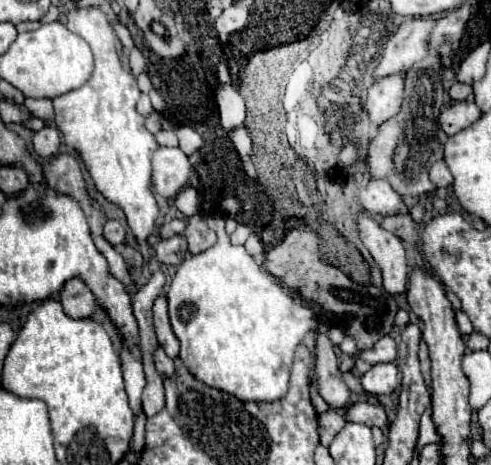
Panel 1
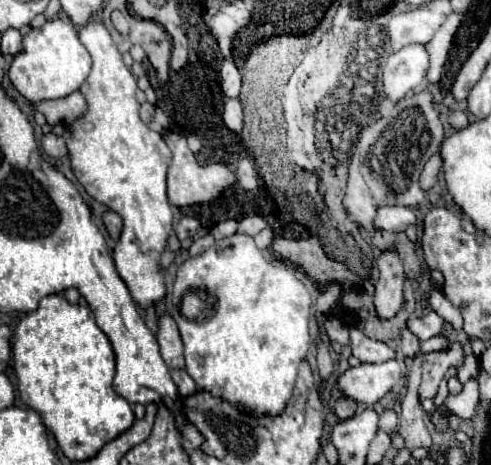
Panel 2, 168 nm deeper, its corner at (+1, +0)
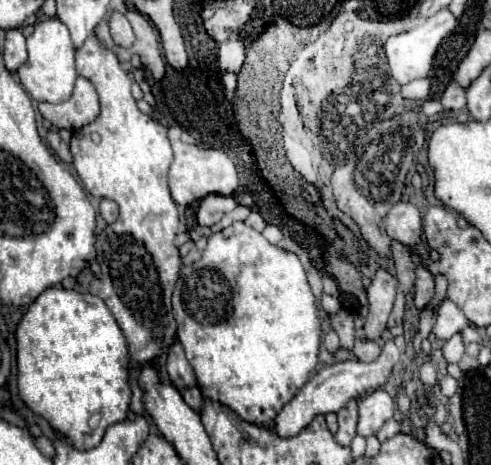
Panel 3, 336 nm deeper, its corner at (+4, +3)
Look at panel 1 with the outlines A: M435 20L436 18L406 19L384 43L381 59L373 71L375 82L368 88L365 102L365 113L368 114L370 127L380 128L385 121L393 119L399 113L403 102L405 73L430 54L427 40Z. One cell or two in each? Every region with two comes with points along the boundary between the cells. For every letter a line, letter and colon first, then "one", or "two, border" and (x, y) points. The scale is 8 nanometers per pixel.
A: two, border (404, 74), (394, 73), (375, 80)

